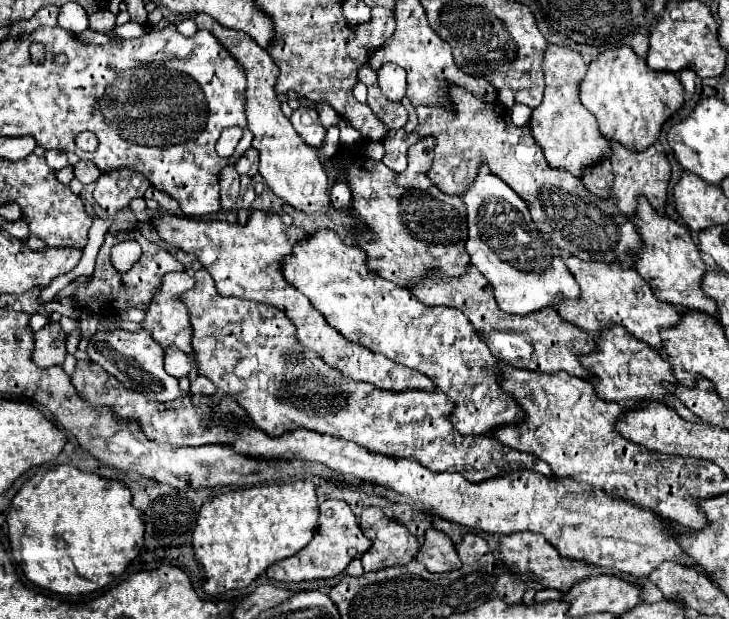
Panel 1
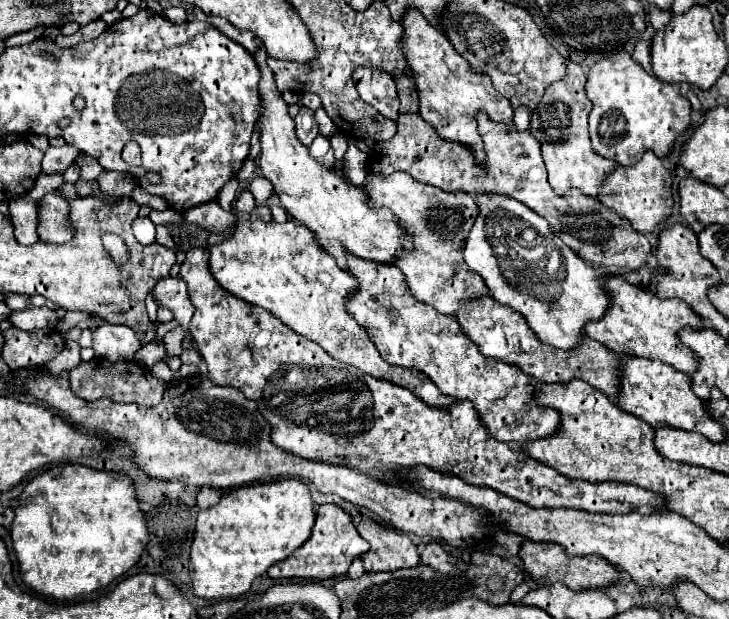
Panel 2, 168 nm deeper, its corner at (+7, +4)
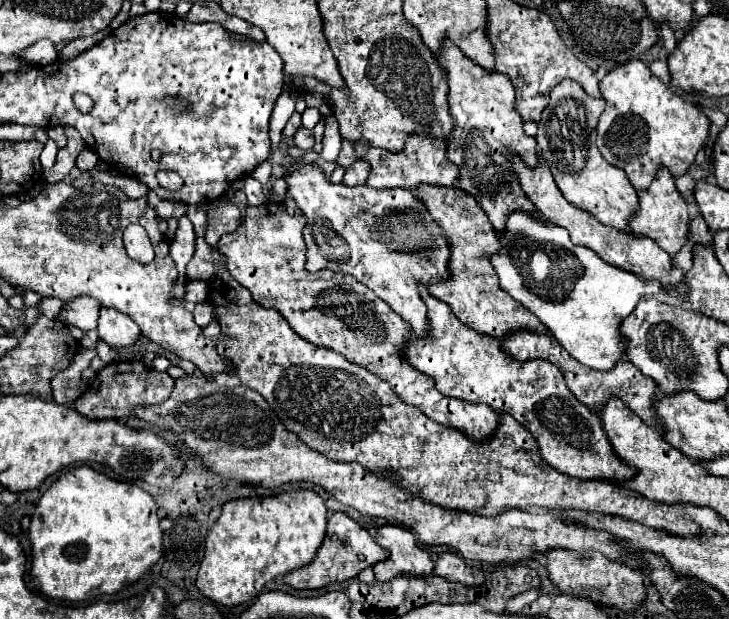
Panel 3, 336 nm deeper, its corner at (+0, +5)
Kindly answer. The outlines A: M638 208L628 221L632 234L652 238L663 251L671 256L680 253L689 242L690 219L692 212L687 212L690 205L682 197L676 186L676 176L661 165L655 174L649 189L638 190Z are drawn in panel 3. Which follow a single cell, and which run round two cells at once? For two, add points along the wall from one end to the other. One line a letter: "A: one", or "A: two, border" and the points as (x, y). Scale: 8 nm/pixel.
A: one

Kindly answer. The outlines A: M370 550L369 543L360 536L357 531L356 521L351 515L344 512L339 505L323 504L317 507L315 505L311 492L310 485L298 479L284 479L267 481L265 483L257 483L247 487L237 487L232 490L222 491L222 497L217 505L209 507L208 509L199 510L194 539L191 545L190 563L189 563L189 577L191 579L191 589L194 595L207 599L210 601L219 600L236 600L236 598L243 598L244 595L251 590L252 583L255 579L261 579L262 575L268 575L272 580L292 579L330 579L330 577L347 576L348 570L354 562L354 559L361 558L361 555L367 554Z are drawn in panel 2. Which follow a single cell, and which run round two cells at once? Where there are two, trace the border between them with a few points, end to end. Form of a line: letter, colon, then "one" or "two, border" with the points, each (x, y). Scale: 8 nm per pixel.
A: two, border (318, 507), (310, 536), (288, 556), (274, 563), (267, 570), (267, 573)

